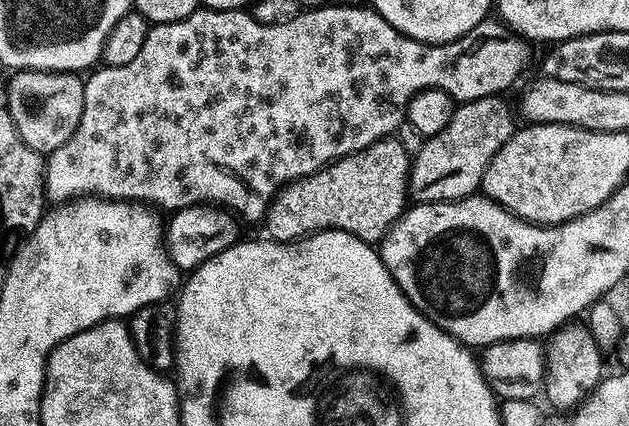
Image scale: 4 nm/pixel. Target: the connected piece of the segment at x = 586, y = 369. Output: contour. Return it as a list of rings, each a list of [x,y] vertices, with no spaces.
[[[571,320],[558,327],[544,342],[546,373],[544,375],[544,395],[554,408],[573,408],[598,387],[604,377],[602,371],[603,351],[593,338],[589,325]]]

